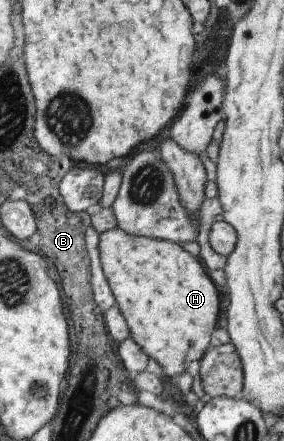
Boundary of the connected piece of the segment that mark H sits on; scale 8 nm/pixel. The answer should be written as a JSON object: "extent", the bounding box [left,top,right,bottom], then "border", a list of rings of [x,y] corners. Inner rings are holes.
{"extent":[100,225,219,379],"border":[[[119,225],[100,236],[103,269],[118,307],[121,310],[124,308],[124,317],[132,328],[131,338],[140,344],[142,350],[146,350],[148,358],[160,366],[161,377],[171,379],[176,374],[182,374],[188,364],[200,360],[210,344],[210,334],[215,330],[218,318],[219,289],[210,282],[200,262],[186,254],[177,243],[136,236]]]}

